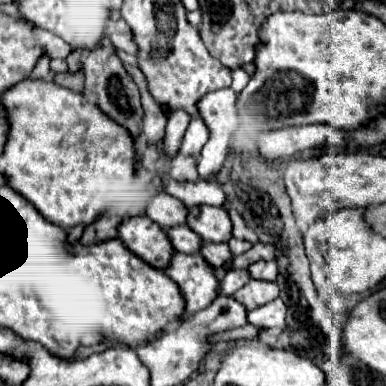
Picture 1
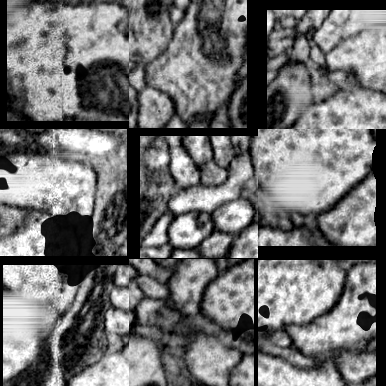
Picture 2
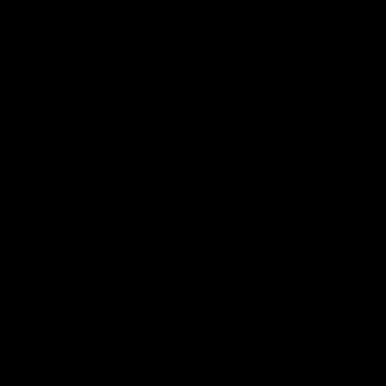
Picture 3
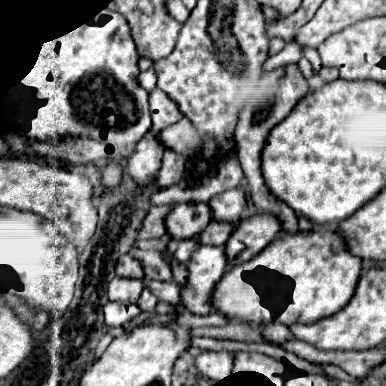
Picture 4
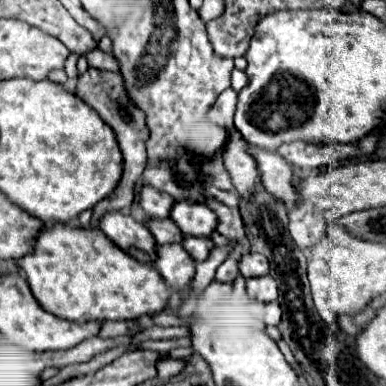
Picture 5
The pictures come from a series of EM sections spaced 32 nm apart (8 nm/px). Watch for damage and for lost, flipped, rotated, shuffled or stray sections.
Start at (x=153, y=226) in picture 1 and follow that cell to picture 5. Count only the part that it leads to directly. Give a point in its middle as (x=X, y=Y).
(x=134, y=238)

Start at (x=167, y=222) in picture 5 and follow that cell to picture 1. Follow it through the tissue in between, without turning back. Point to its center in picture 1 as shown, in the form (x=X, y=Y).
(x=185, y=242)

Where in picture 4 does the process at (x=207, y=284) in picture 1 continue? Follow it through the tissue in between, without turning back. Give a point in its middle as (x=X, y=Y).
(x=207, y=265)

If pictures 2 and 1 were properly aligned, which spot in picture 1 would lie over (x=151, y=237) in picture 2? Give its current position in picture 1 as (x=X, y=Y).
(x=244, y=230)

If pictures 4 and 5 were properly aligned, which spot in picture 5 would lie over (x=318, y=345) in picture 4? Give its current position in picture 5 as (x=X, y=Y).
(x=67, y=345)

